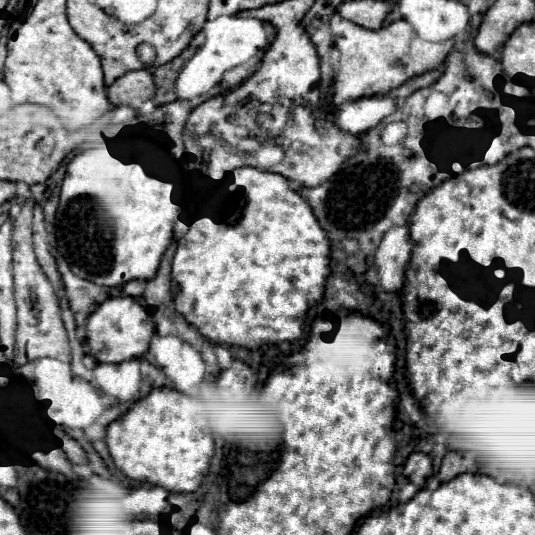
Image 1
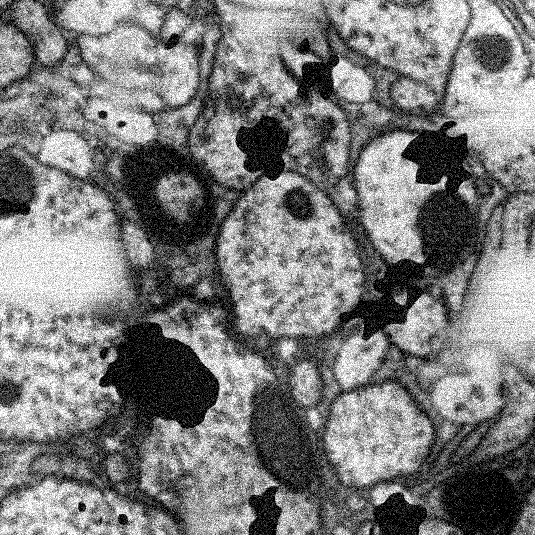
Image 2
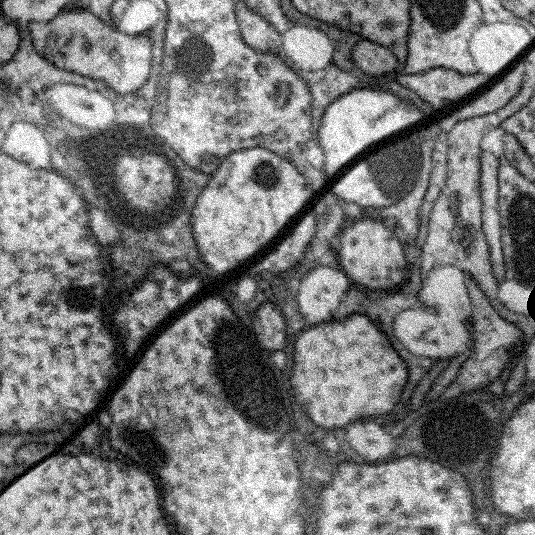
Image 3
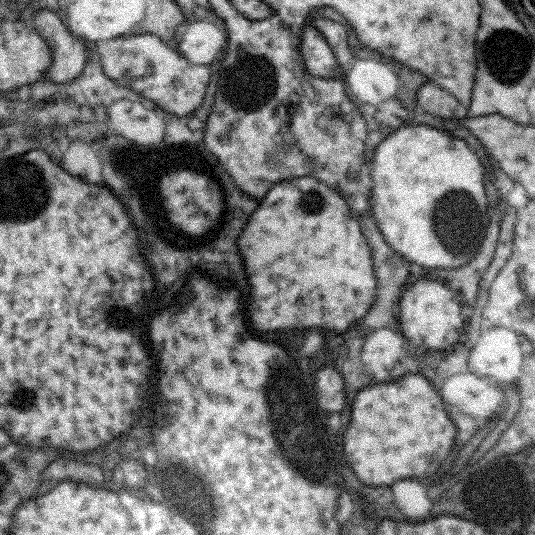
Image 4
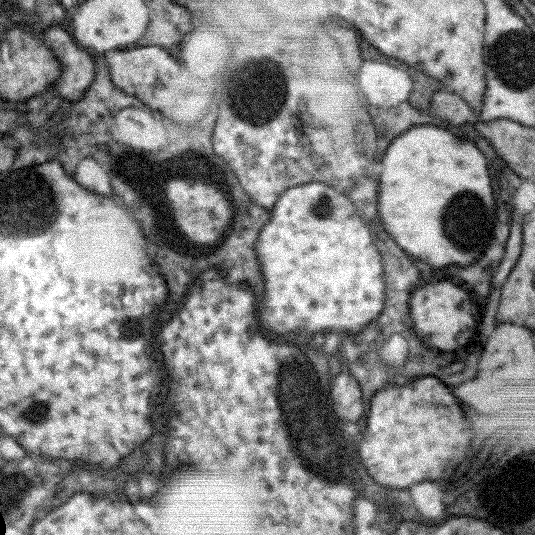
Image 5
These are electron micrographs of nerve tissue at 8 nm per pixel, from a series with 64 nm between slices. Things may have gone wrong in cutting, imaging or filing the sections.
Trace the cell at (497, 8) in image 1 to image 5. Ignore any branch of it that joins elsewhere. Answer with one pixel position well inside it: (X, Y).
(78, 74)

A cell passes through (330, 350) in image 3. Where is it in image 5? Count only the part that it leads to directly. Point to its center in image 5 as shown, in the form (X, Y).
(415, 433)

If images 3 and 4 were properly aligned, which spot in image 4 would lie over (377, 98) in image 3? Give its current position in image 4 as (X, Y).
(431, 138)

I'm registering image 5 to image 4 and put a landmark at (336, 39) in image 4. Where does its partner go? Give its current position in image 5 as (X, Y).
(342, 46)

